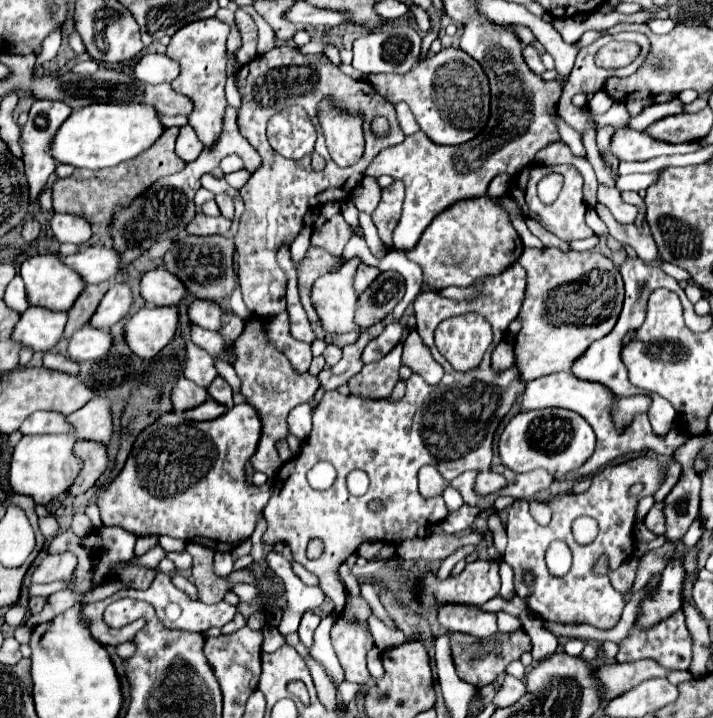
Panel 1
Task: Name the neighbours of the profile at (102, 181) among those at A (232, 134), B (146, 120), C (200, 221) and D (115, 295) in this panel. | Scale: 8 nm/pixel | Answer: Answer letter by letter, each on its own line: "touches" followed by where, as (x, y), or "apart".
A: touches (141, 193)
B: touches (125, 160)
C: apart
D: apart

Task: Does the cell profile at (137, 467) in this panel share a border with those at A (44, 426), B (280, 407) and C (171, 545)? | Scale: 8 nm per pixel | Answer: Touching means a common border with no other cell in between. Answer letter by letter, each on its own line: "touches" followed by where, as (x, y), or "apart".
A: apart
B: touches (261, 427)
C: touches (173, 538)

